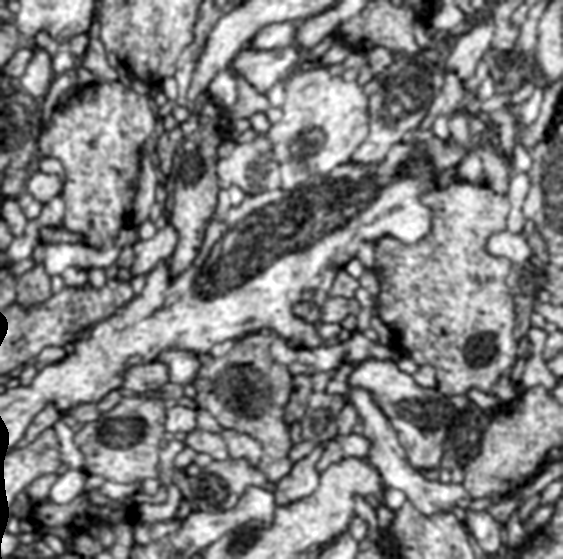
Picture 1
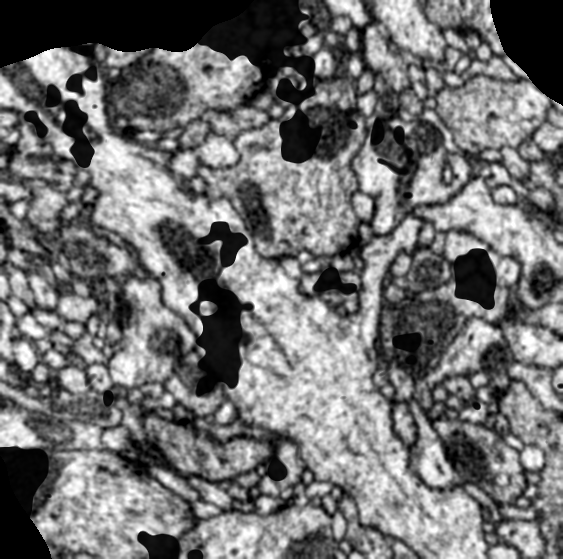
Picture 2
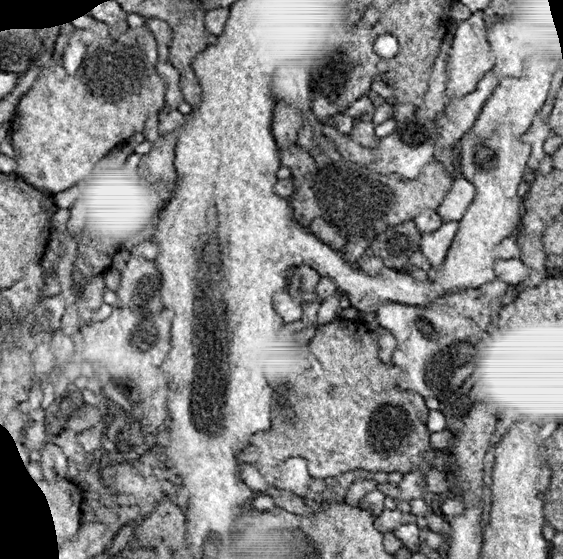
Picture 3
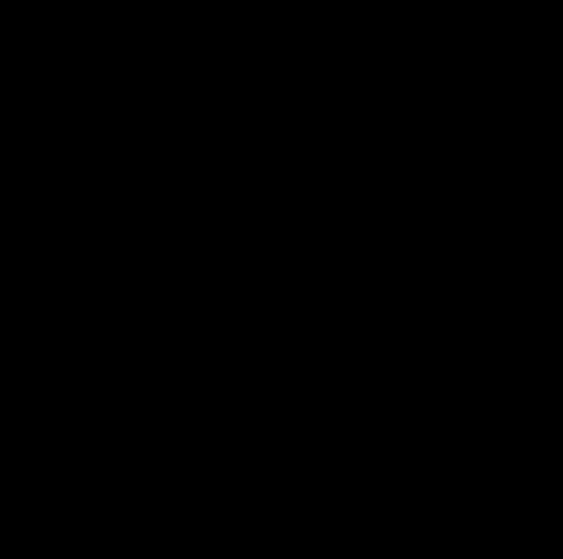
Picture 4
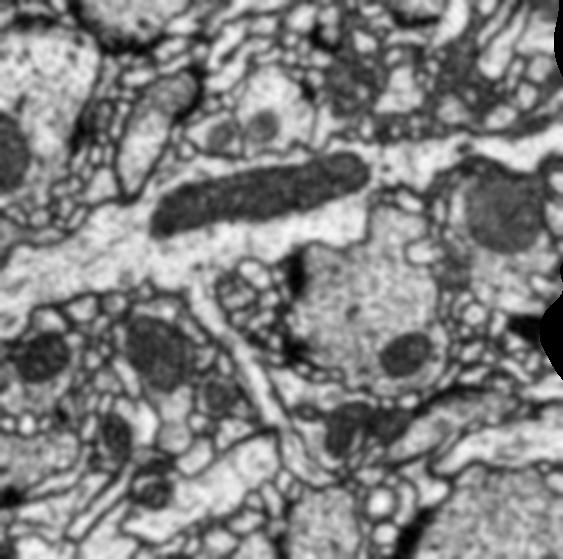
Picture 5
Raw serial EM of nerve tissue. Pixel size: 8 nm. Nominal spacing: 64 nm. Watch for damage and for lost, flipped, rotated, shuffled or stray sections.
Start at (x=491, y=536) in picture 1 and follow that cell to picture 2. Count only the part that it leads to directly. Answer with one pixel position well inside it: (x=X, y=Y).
(x=434, y=81)

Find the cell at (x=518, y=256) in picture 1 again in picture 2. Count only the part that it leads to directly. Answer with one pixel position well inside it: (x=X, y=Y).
(x=217, y=153)

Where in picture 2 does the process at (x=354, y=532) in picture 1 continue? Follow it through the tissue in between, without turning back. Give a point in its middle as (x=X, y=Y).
(x=503, y=193)

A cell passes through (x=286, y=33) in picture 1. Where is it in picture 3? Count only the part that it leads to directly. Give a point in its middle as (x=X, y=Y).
(x=43, y=361)

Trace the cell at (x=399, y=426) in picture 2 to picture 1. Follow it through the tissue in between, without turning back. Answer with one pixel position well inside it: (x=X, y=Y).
(x=142, y=379)

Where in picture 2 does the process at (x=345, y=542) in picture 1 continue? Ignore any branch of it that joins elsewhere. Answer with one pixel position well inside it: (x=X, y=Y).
(x=517, y=167)

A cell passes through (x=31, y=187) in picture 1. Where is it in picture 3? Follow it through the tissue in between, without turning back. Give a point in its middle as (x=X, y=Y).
(x=75, y=50)

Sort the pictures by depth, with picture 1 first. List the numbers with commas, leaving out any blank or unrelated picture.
1, 5, 3, 2

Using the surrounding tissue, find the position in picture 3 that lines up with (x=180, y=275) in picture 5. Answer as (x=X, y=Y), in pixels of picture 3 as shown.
(x=275, y=227)

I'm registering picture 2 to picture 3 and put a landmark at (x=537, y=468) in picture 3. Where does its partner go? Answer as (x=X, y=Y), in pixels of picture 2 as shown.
(x=411, y=3)

